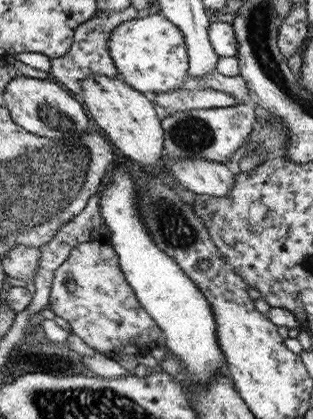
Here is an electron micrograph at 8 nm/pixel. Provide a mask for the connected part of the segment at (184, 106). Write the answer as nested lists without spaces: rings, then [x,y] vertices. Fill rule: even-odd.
[[[178,88],[173,91],[158,93],[155,101],[168,114],[209,108],[226,108],[238,105],[236,97],[220,89]]]

